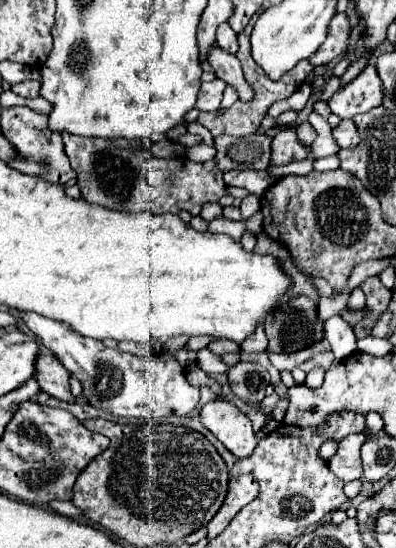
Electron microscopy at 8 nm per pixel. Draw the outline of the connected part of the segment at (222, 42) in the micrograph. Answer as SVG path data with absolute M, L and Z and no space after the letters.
M227 22L217 30L217 46L229 54L237 52L237 34L231 30L231 26L227 26Z

